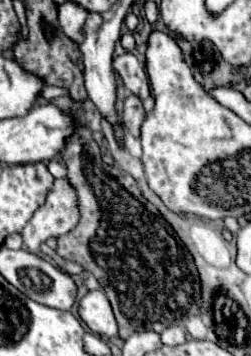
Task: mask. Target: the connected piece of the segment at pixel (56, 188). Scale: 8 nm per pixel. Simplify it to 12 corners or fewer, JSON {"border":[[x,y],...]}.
{"border":[[55,179],[23,227],[31,253],[77,227],[81,213],[69,179]]}

